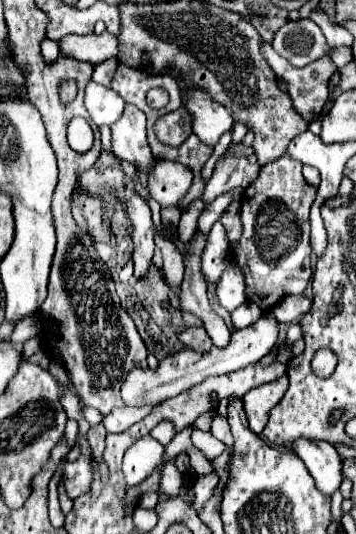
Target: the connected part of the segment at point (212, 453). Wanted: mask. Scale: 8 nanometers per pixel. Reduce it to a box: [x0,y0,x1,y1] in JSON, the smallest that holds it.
[193,431,227,459]

